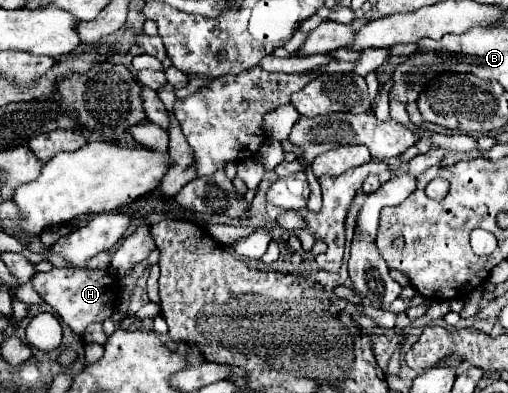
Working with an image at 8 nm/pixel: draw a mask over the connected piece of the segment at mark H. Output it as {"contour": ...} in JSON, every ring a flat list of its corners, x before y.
{"contour":[[56,269,48,273,36,273,32,277,32,285,36,293,60,315,60,319,78,335,86,331,90,323,104,321,114,313,118,281,110,271,100,269]]}

